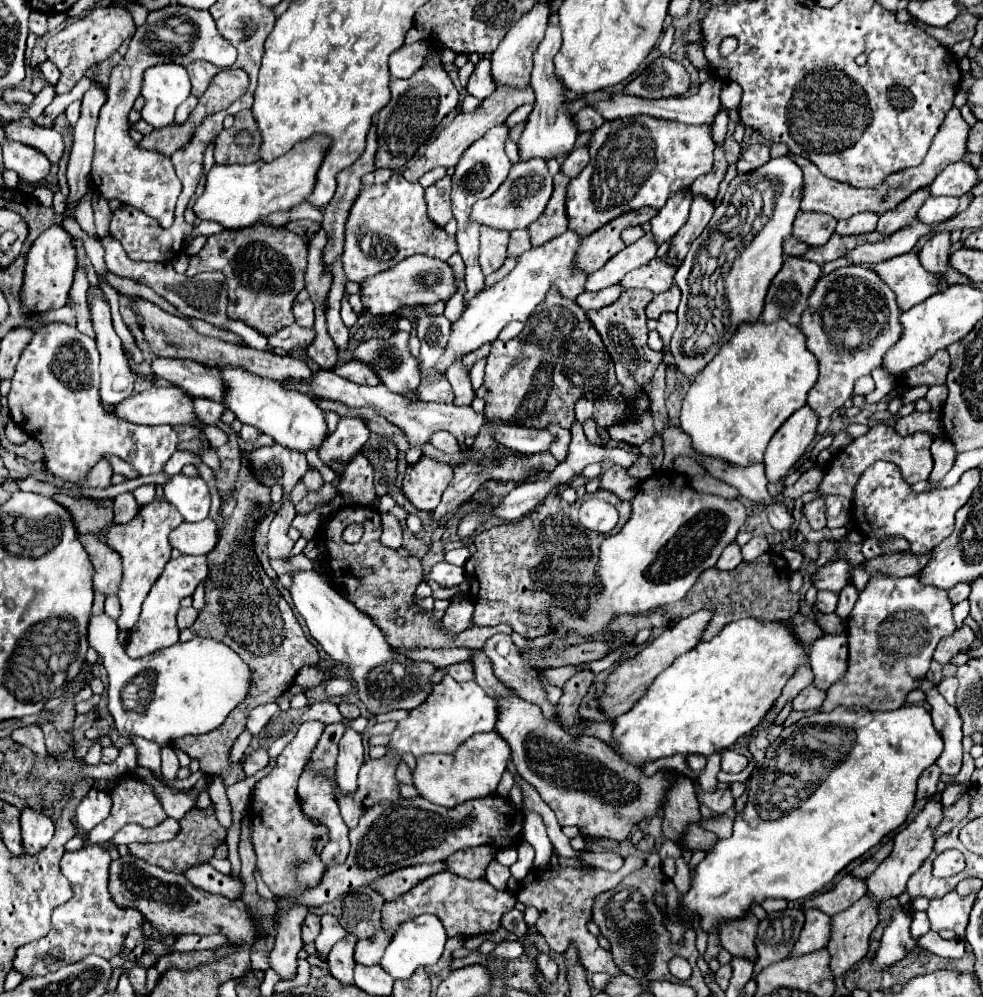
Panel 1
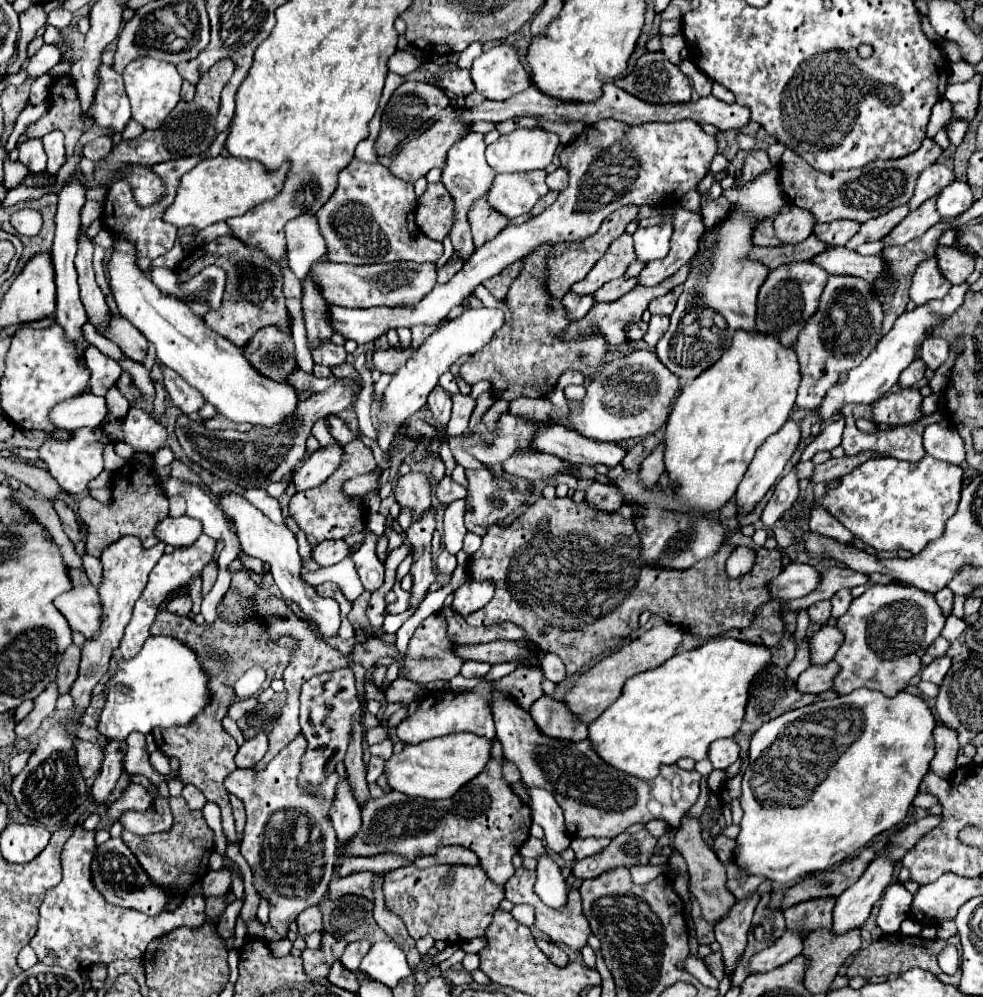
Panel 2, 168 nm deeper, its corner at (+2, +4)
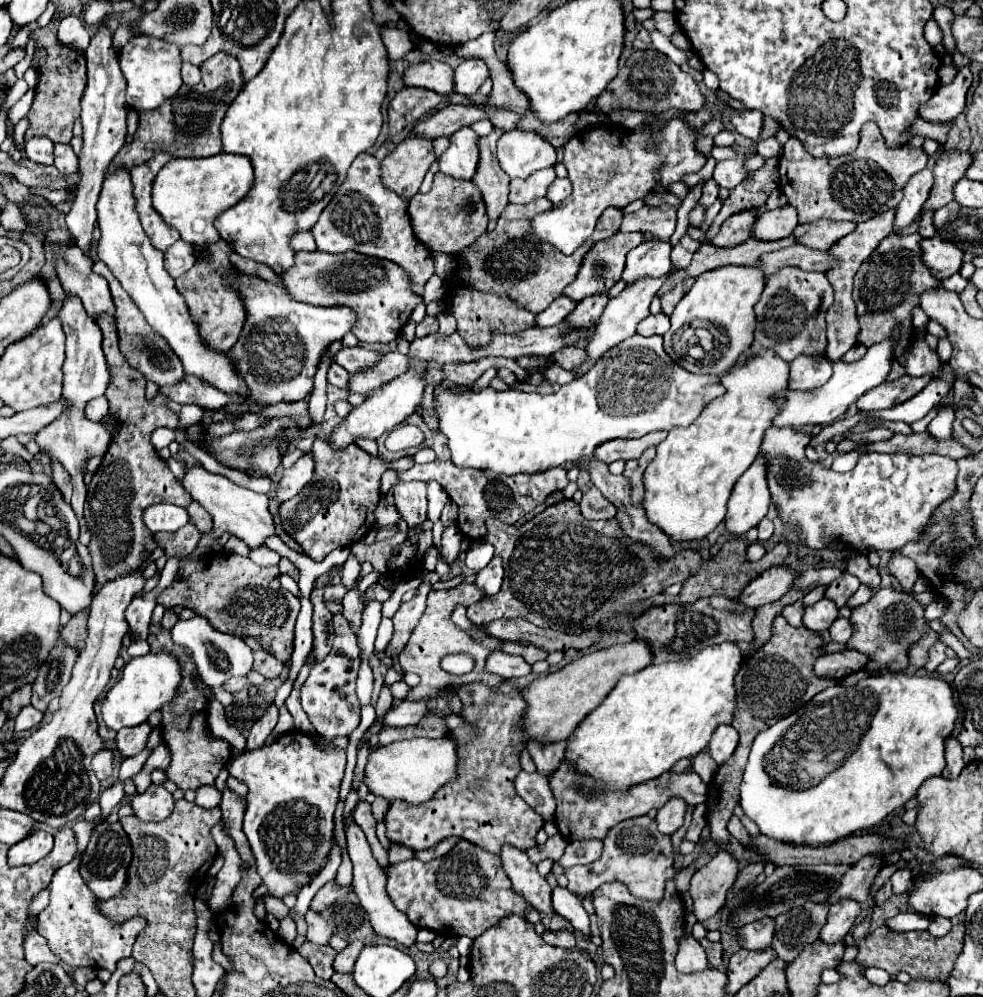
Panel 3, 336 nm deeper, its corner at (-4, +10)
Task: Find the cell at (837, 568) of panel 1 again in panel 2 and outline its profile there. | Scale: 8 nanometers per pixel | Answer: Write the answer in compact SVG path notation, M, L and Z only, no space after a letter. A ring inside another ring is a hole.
M787 564L781 576L769 582L769 592L775 600L793 600L809 594L819 584L819 572L809 564Z

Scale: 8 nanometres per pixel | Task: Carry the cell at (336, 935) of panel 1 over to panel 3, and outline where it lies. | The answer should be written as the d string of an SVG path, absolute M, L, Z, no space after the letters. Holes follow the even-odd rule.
M305 944L301 946L301 954L305 954L305 948L309 950L309 964L313 966L315 974L319 978L325 978L329 980L333 974L335 974L335 968L333 968L333 960L335 960L335 954L337 950L331 948L331 946L317 946L317 944Z

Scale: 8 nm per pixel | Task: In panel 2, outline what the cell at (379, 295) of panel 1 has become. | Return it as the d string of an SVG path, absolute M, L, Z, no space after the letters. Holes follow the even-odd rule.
M315 262L309 268L309 276L321 290L321 296L329 306L343 308L373 308L373 306L415 306L425 294L429 294L437 282L435 264L417 262L391 262L391 264L367 264L351 266L337 262Z

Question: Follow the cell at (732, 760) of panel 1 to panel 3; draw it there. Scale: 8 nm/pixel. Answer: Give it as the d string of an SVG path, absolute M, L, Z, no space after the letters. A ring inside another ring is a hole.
M719 726L709 742L709 754L717 762L717 766L721 766L731 758L737 744L739 744L739 734L733 730L733 726Z

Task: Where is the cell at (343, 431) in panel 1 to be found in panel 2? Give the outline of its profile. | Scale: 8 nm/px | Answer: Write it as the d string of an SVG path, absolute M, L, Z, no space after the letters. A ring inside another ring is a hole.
M325 446L309 454L295 470L293 470L293 486L297 492L309 490L317 484L323 484L329 474L333 474L341 462L343 448L337 446Z

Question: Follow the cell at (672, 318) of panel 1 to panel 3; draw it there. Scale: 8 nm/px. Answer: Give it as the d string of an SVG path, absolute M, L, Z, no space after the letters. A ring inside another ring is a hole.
M663 312L655 314L655 316L651 314L637 326L637 334L641 334L641 336L655 336L655 334L663 336L667 330L669 330L669 316Z

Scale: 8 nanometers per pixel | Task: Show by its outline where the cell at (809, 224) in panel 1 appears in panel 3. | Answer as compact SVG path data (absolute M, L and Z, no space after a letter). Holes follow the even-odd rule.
M789 204L777 210L759 210L759 222L755 222L755 238L757 240L781 240L791 236L797 228L797 210Z

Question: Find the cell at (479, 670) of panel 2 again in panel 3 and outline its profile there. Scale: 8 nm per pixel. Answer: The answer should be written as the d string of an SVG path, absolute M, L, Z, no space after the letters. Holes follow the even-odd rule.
M501 650L493 652L489 658L487 658L487 664L485 664L487 672L493 672L501 678L521 678L521 676L527 676L531 672L531 666L527 662L523 662L523 658L519 656L511 656L511 654L505 654Z

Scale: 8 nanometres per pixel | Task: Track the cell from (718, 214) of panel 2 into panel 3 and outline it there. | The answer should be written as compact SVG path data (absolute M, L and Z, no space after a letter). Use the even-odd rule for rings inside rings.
M747 208L747 210L741 210L737 214L729 216L723 222L719 234L711 242L721 248L731 248L731 246L743 244L747 238L753 236L755 220L757 220L757 208Z

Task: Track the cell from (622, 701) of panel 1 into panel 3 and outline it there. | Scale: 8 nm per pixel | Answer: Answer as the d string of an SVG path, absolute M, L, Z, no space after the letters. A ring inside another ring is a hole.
M637 638L627 644L615 644L585 654L557 672L541 676L531 686L523 688L523 698L527 702L527 716L525 716L527 738L543 744L569 738L575 732L575 728L583 722L583 718L607 698L607 694L613 690L615 682L621 676L643 670L651 662L653 662L651 644L645 638Z

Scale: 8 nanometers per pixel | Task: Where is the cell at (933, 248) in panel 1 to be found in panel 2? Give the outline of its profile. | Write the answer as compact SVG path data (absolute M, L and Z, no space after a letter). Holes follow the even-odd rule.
M931 258L931 260L921 262L917 272L913 274L909 296L915 302L915 306L921 306L921 304L927 304L929 300L943 298L949 292L949 288L951 284L941 276L937 268L937 260Z

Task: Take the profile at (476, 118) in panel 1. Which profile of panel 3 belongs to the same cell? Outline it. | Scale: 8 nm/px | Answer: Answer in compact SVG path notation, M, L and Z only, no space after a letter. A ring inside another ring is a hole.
M413 132L383 158L383 184L405 198L413 198L433 162L437 162L433 140Z

